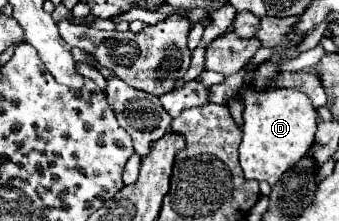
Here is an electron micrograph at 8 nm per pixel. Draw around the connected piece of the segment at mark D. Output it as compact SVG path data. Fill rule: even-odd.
M249 66L244 76L242 86L243 102L243 142L239 146L239 164L243 168L243 174L247 180L265 180L271 186L277 184L277 180L293 168L303 154L311 148L315 140L315 130L317 130L317 112L311 104L311 100L299 92L299 90L289 90L289 88L279 88L279 90L267 90L267 92L253 92L250 86L251 74L255 66Z

